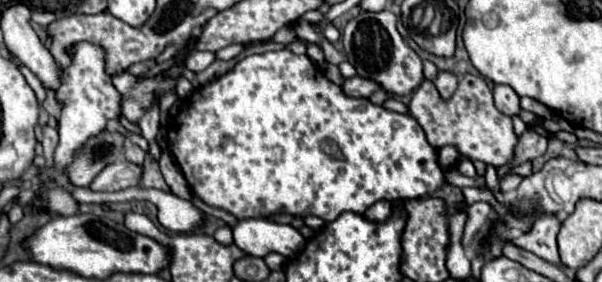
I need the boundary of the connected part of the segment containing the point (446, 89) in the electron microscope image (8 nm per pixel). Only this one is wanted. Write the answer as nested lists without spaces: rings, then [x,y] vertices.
[[[443,70],[443,72],[439,72],[439,76],[437,76],[437,80],[435,80],[435,86],[437,86],[437,90],[439,90],[439,94],[443,96],[443,98],[449,98],[453,92],[455,92],[455,88],[457,88],[457,76],[453,74],[453,72],[447,72],[447,70]]]

